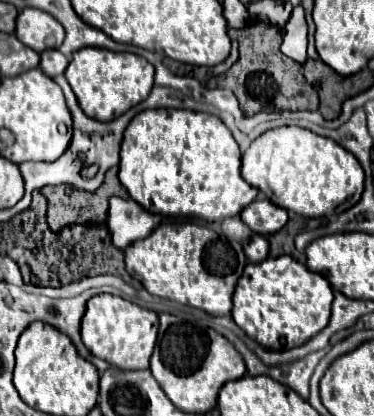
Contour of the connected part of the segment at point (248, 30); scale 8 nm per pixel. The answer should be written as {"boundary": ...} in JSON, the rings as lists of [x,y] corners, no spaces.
{"boundary":[[[248,23],[244,29],[230,29],[232,37],[238,37],[240,43],[240,61],[224,75],[218,77],[220,87],[228,87],[240,103],[240,109],[246,115],[272,113],[272,111],[316,111],[318,93],[302,77],[302,65],[282,55],[282,31],[264,23]]]}

